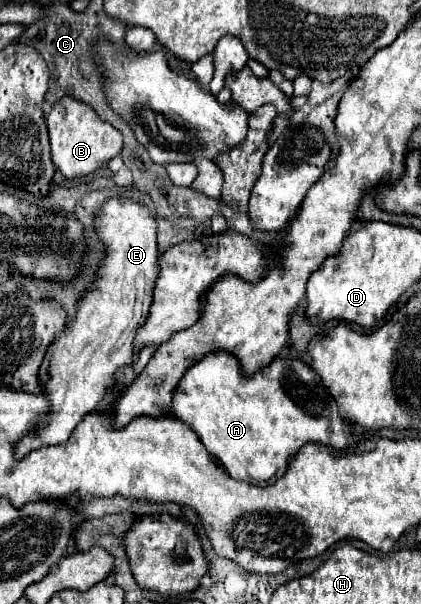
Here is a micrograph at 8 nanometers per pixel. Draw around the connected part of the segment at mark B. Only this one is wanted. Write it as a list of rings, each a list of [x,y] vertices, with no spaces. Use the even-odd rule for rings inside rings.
[[[65,96],[53,104],[53,110],[47,116],[47,126],[53,162],[67,178],[87,176],[99,170],[103,164],[115,158],[123,146],[123,136],[119,130],[115,130],[109,122],[103,122],[89,104],[71,96]]]

